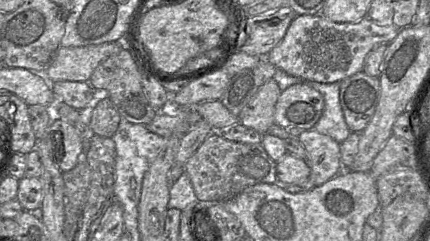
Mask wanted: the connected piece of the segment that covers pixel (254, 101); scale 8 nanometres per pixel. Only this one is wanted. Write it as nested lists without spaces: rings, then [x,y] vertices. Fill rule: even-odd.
[[[272,78],[264,83],[242,110],[238,121],[264,135],[275,124],[275,106],[280,96],[280,89]]]

